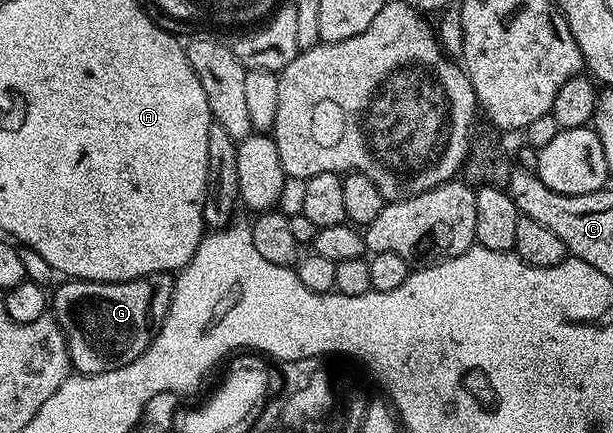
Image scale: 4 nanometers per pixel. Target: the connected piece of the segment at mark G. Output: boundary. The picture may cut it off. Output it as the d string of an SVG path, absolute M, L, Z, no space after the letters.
M168 272L115 284L73 278L62 283L66 284L59 283L52 292L52 315L66 336L73 371L84 376L116 370L140 358L156 338L174 293L174 276Z

